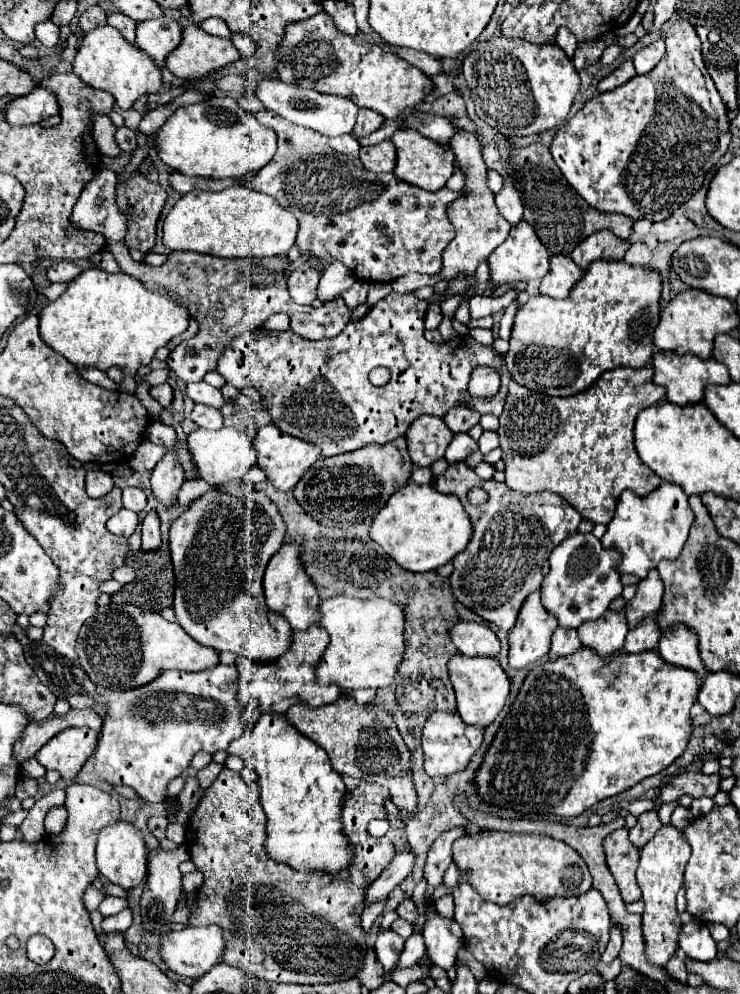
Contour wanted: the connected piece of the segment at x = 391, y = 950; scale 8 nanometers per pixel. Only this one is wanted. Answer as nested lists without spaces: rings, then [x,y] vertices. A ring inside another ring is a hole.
[[[394,930],[378,932],[378,938],[376,938],[376,944],[374,944],[374,950],[376,950],[378,962],[384,966],[386,974],[396,966],[402,948],[404,948],[404,940],[402,940]]]

